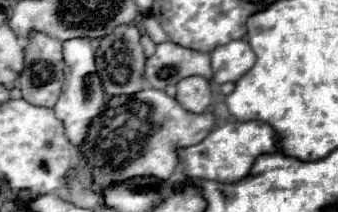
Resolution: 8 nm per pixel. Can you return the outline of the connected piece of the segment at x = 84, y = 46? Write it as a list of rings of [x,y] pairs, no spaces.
[[[68,40],[64,42],[64,84],[62,84],[62,94],[54,106],[54,114],[58,120],[64,122],[64,130],[72,146],[78,150],[78,156],[82,152],[82,146],[88,138],[88,130],[92,120],[102,112],[106,100],[104,100],[104,88],[100,84],[100,78],[96,74],[94,66],[94,48],[90,40]]]

